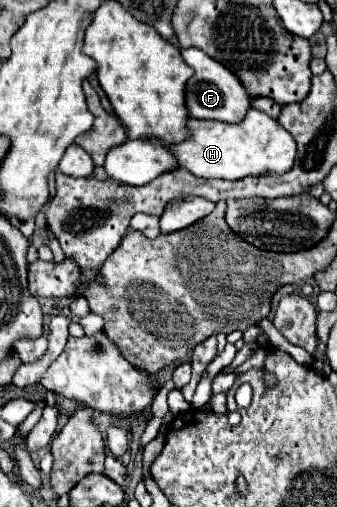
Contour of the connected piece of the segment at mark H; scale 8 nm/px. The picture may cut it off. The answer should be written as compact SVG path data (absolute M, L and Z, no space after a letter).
M250 109L242 123L228 125L220 121L188 121L190 137L182 143L170 145L178 163L204 179L226 179L236 181L244 177L260 175L284 175L292 169L296 157L294 137L272 117L258 109Z

